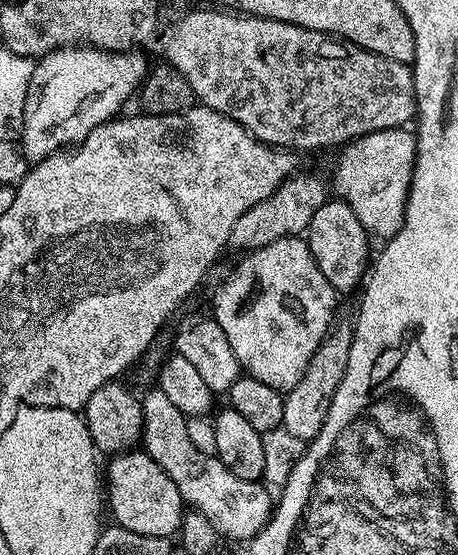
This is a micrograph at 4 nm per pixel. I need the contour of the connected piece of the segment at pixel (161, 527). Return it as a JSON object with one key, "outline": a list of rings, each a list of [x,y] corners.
{"outline":[[[142,449],[124,451],[112,459],[115,460],[105,467],[105,503],[109,508],[109,515],[115,518],[112,520],[133,533],[145,533],[149,537],[166,539],[178,536],[179,526],[183,523],[185,514],[185,504],[177,485],[173,485],[173,481],[161,469],[161,465],[157,465],[157,461],[153,461],[153,457],[149,457]]]}

